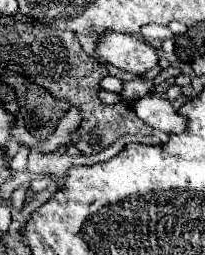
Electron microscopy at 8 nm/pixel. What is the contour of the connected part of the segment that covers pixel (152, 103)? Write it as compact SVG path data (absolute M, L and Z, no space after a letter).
M147 94L139 98L133 104L135 114L151 128L161 130L165 134L183 134L187 130L185 116L181 116L169 100L157 96L157 94Z

